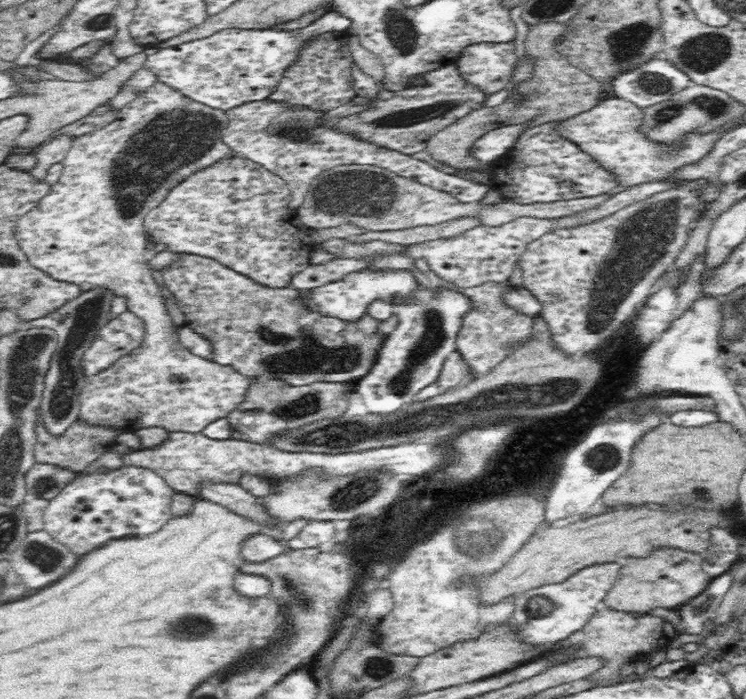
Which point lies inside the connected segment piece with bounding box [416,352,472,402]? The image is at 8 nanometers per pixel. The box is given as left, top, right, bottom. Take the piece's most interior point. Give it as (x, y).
(455, 370)

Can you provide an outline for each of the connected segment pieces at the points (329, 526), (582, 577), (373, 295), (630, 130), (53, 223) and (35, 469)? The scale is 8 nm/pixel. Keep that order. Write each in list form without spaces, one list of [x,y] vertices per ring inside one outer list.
[[[310,522],[304,530],[290,542],[290,550],[312,550],[312,548],[330,548],[334,542],[334,532],[346,528],[350,522]]]
[[[590,564],[564,582],[556,584],[544,584],[534,590],[526,590],[524,594],[514,598],[516,614],[512,616],[514,622],[520,624],[520,634],[524,642],[530,644],[542,644],[546,646],[546,652],[556,646],[558,642],[566,640],[570,634],[576,634],[584,624],[604,606],[604,600],[608,592],[616,586],[616,580],[620,576],[618,564]]]
[[[354,272],[348,274],[344,280],[336,282],[336,284],[326,284],[318,290],[312,290],[312,300],[310,304],[316,306],[320,312],[324,312],[326,316],[332,318],[342,318],[342,320],[356,320],[360,318],[360,314],[366,314],[368,304],[372,304],[372,300],[384,300],[390,302],[392,294],[402,294],[402,296],[410,296],[412,290],[418,286],[418,282],[414,282],[414,276],[410,272],[396,272],[396,274],[362,274],[362,272]]]
[[[604,98],[590,112],[564,120],[560,132],[572,142],[576,142],[588,156],[596,158],[604,168],[616,172],[616,176],[620,178],[620,186],[636,186],[642,182],[664,180],[682,164],[690,164],[706,156],[712,150],[714,142],[718,142],[726,132],[718,130],[712,134],[688,134],[684,140],[684,148],[676,152],[670,146],[646,142],[642,138],[644,134],[638,134],[638,126],[642,124],[642,120],[644,120],[644,110],[638,108],[634,102],[622,98]]]
[[[156,82],[140,98],[116,112],[116,118],[102,130],[84,134],[72,142],[72,150],[62,160],[62,176],[52,186],[50,194],[40,200],[36,210],[20,218],[16,240],[26,258],[36,270],[48,274],[56,282],[68,282],[80,290],[106,288],[116,296],[128,298],[128,310],[136,312],[146,324],[146,338],[140,350],[120,358],[110,368],[88,376],[88,384],[80,394],[80,418],[100,426],[114,426],[132,434],[140,428],[160,426],[172,434],[188,432],[202,434],[202,430],[218,418],[226,418],[244,400],[244,392],[254,378],[236,372],[232,366],[222,366],[214,360],[198,358],[180,344],[180,328],[172,322],[160,286],[146,266],[146,216],[158,208],[168,196],[170,188],[178,186],[196,170],[214,164],[220,158],[234,156],[220,140],[220,132],[228,126],[228,114],[210,106],[198,104],[162,82]]]
[[[34,464],[26,470],[24,486],[28,490],[28,496],[54,500],[74,476],[76,474],[72,470],[64,470],[54,464]]]

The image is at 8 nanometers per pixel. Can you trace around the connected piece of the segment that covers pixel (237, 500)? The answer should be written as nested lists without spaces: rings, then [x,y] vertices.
[[[204,480],[198,484],[198,494],[194,498],[200,500],[208,500],[210,504],[222,504],[226,506],[230,512],[236,514],[244,514],[250,518],[256,518],[260,522],[266,520],[264,510],[256,504],[256,498],[252,494],[248,494],[244,488],[240,488],[240,484],[232,482],[232,484],[224,484],[224,482],[214,482],[214,480]]]

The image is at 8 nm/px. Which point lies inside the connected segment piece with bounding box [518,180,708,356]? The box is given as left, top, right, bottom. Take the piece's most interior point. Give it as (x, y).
(591, 278)

